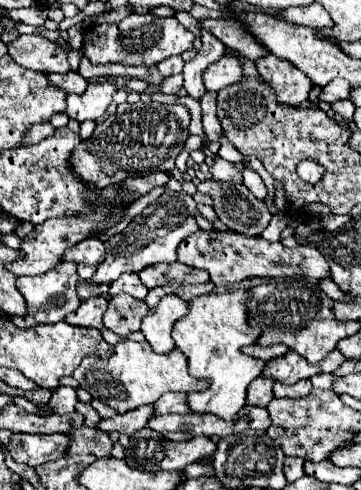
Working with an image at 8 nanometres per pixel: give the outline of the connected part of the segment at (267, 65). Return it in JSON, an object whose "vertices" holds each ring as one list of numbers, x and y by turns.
{"vertices":[[262,57,256,61,256,69,260,77,276,91,278,101,284,105,302,105,308,101,308,93,312,89,312,81,288,61,278,57]]}

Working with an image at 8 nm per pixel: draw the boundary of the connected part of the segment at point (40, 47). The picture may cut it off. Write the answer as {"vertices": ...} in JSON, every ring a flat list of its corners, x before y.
{"vertices":[[20,35,8,43,8,55,24,69,40,73,68,73,66,53,52,41,40,35]]}

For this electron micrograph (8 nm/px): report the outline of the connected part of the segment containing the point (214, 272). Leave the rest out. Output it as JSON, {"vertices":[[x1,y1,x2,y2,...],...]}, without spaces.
{"vertices":[[202,231,192,233,178,247,178,261,190,267,198,267,210,273,210,281,216,287,224,287,230,283,238,283,250,277,308,277,308,279,324,279,330,277,330,267,318,247,314,245,298,245,294,249,284,247,280,241,270,243,264,237,246,237,232,231]]}

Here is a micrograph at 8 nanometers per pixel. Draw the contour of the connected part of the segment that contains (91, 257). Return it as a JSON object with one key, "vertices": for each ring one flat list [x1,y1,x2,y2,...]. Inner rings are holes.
{"vertices":[[90,237,90,239,74,245,74,249,68,249,66,257,62,257,62,261,84,263,84,265,100,265,104,261,104,253,106,253,104,243,96,237]]}

